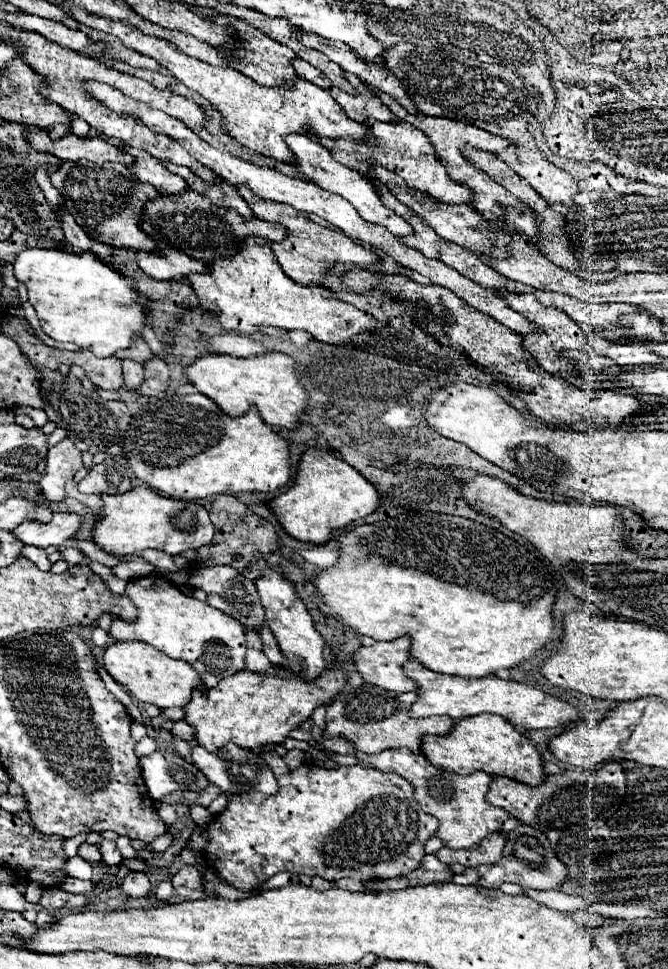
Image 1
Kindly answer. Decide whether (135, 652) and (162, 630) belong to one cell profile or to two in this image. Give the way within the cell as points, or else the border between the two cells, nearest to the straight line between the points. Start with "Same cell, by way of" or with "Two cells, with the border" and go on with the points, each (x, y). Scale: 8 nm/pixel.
Two cells, with the border (112, 640), (145, 641), (172, 659), (187, 661), (199, 673), (204, 689)

